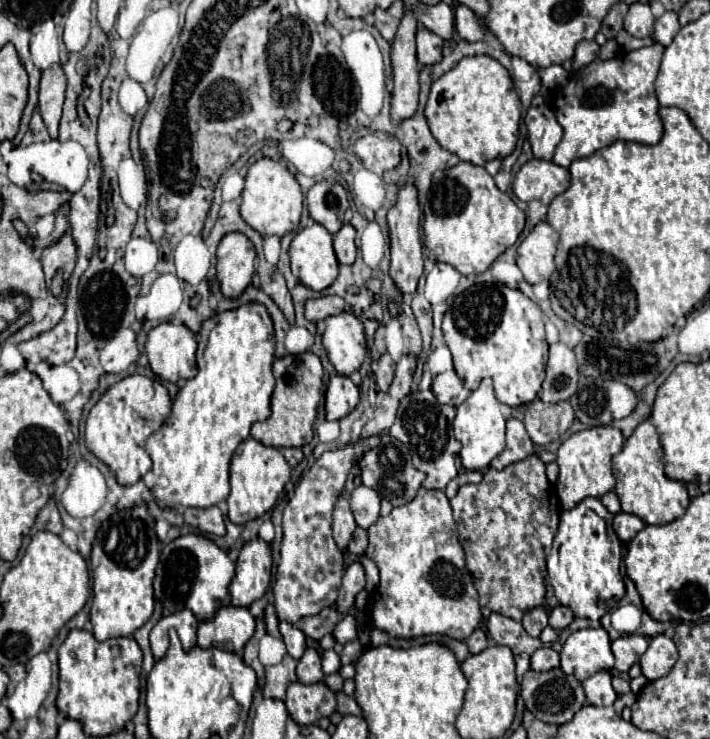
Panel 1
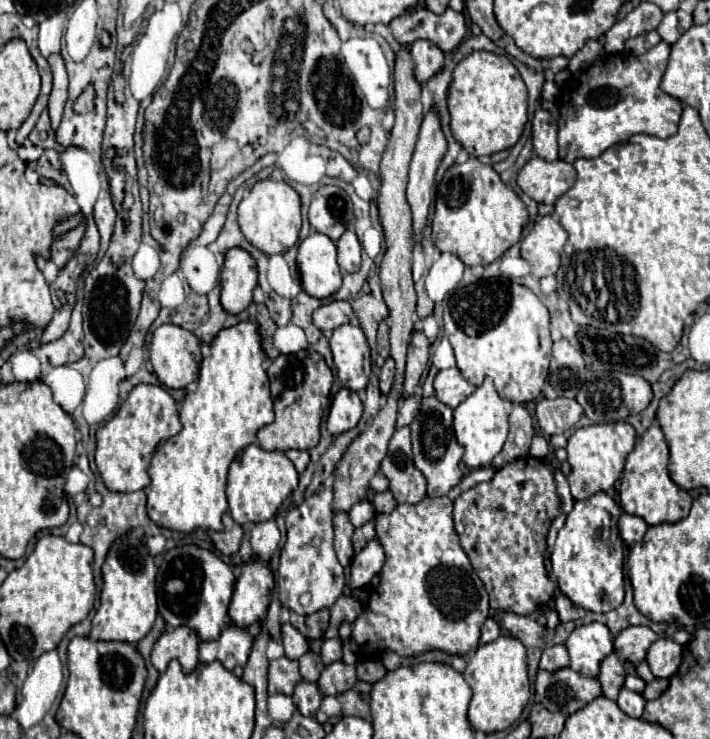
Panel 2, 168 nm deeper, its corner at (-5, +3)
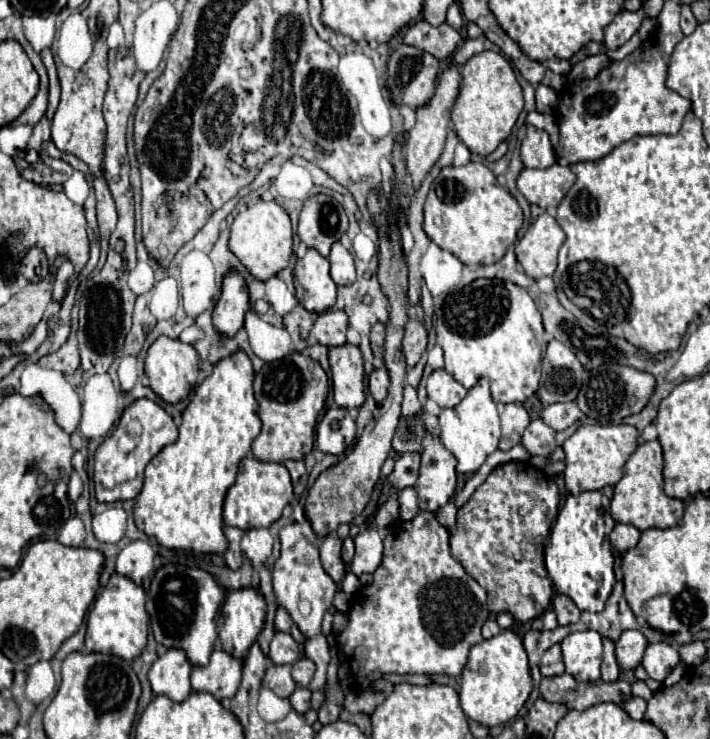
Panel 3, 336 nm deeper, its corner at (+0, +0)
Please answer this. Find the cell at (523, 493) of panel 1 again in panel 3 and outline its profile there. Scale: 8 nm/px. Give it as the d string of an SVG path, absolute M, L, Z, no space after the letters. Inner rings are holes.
M510 461L498 465L488 479L458 509L456 529L450 535L450 549L456 561L472 575L488 593L488 609L492 613L510 613L516 621L532 621L540 617L552 601L552 581L544 567L542 543L550 535L550 527L558 515L558 487L552 477L536 469L530 461Z

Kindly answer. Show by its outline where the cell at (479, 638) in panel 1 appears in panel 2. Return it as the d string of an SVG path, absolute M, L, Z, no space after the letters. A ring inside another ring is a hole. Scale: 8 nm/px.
M489 618L489 620L483 624L483 628L481 628L481 644L493 642L493 640L495 640L499 634L501 634L499 624L497 624L493 618Z

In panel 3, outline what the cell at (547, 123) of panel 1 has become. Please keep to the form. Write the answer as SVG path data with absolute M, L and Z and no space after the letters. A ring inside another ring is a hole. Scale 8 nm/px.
M526 125L526 137L522 139L520 153L526 167L546 169L556 163L548 133L542 129L536 129L534 125Z

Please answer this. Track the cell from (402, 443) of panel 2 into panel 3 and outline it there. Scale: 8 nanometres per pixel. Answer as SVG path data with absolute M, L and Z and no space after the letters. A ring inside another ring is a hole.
M414 487L402 489L398 495L398 503L400 503L400 519L404 519L404 521L414 519L416 511L418 511L418 499L416 499Z

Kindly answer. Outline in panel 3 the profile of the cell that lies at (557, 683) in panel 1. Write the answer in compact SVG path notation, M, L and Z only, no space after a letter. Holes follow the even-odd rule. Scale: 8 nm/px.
M564 673L556 677L544 677L540 683L540 695L548 703L560 703L568 709L584 711L590 705L612 701L622 703L630 697L630 683L616 681L616 683L594 683L590 687L578 685L578 681Z

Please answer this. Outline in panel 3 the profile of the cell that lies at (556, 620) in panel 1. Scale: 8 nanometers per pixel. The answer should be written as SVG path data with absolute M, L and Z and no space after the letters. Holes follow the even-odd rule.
M556 595L552 601L552 609L554 609L560 625L572 625L580 619L580 609L566 595Z

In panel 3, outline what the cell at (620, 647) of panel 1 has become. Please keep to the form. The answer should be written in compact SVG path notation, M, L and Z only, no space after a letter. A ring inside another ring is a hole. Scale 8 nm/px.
M628 629L620 635L620 639L614 645L616 645L618 665L628 671L628 669L636 669L636 665L640 663L642 655L644 655L644 649L646 649L648 641L640 631Z

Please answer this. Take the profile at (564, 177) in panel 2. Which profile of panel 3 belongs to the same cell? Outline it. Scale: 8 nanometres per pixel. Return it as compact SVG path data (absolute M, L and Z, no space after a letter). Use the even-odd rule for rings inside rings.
M554 163L546 169L522 169L518 175L518 191L528 199L528 203L536 203L538 207L556 207L568 189L572 187L576 175L570 167Z

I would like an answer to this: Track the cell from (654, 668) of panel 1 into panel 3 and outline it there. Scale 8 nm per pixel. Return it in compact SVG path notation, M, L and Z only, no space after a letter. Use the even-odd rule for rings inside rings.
M654 643L646 647L642 665L646 669L646 673L656 679L656 681L664 681L666 675L680 663L678 651L668 645L668 643Z

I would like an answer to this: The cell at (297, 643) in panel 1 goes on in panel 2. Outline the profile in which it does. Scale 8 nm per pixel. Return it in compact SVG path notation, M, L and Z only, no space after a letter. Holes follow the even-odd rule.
M283 624L281 636L283 636L281 644L283 644L283 648L285 648L285 656L287 656L287 658L297 660L297 658L301 658L301 656L309 650L307 640L305 640L305 638L301 636L301 632L299 632L297 628L293 628L291 624Z

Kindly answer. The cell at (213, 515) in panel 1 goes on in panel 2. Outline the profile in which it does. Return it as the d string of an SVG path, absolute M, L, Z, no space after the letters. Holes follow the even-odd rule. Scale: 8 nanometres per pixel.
M223 514L223 526L225 526L223 532L209 532L209 536L215 542L215 548L221 550L223 554L227 556L237 554L241 546L241 538L243 538L243 528L235 524L229 514Z

